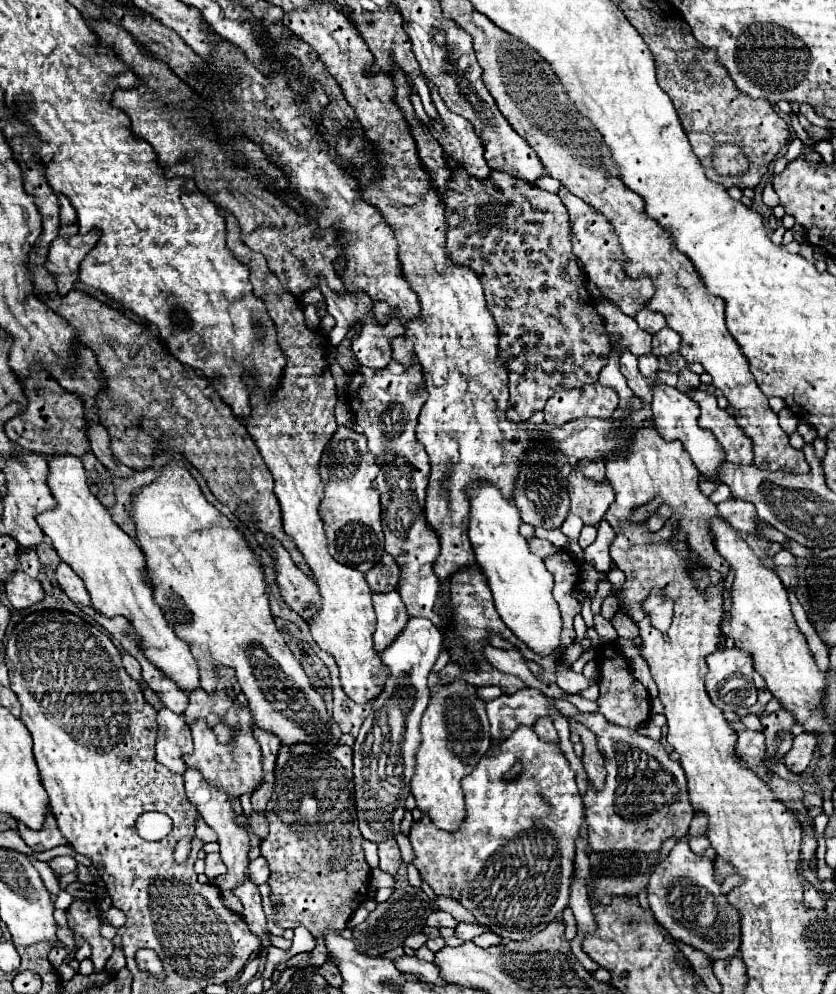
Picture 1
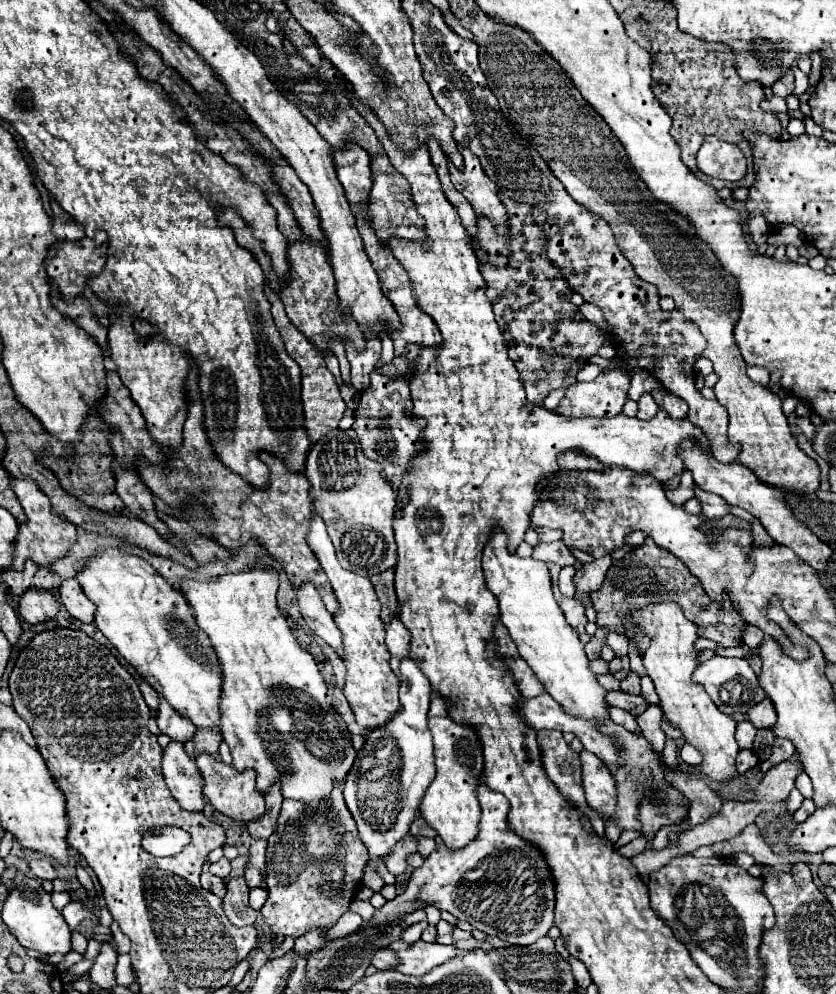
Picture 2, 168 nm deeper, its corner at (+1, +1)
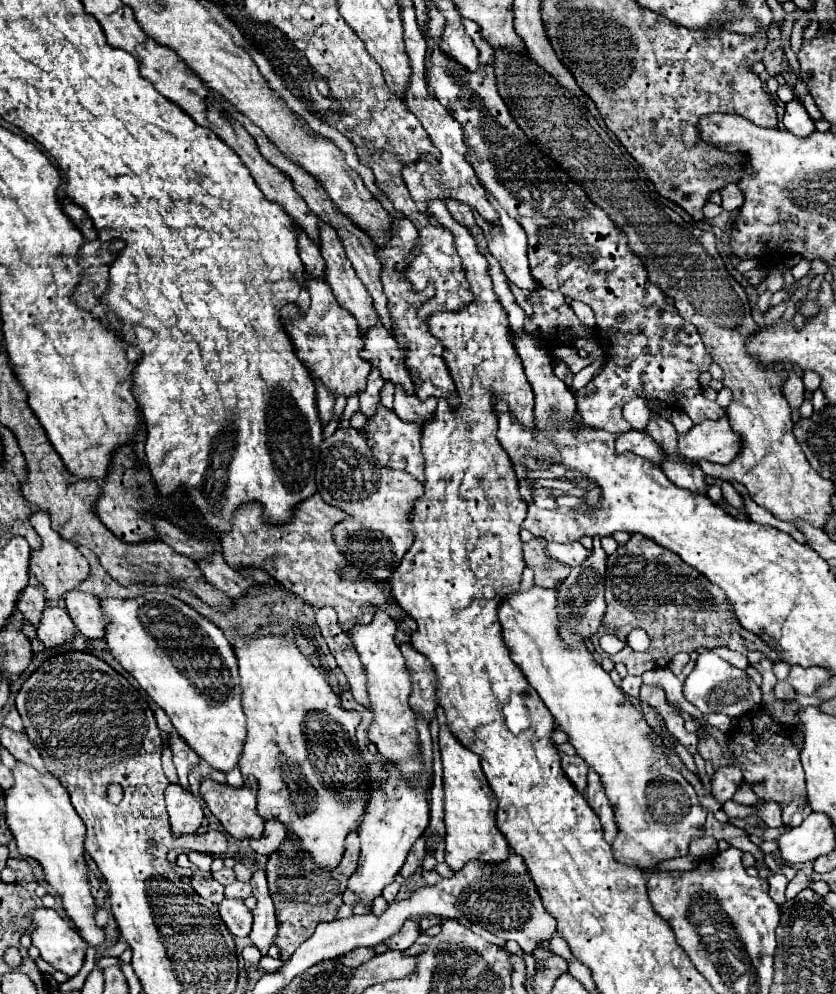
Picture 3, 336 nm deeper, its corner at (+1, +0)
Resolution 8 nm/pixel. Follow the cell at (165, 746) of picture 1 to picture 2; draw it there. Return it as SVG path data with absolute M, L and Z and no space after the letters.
M170 741L162 751L162 773L168 789L176 797L182 809L186 811L202 811L204 795L202 795L202 775L194 759L186 753L180 741Z

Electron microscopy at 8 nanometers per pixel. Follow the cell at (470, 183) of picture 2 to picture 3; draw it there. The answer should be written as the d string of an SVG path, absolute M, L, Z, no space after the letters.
M488 194L488 200L500 214L500 228L488 224L478 214L474 214L474 216L476 216L476 224L480 224L486 240L488 240L490 254L500 262L502 272L514 286L524 288L524 290L534 290L536 280L530 274L530 266L528 266L528 258L526 258L528 244L526 244L524 228L516 220L512 220L490 194Z

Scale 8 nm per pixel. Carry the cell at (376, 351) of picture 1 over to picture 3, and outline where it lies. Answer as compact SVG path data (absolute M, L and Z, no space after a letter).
M396 386L396 396L394 396L394 412L404 420L404 422L414 422L414 424L424 424L434 416L438 400L428 398L426 402L418 400L416 396L408 396L400 386Z

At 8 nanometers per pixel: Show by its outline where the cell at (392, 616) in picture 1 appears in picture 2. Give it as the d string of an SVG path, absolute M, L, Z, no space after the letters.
M392 615L390 623L386 625L386 641L384 643L390 651L390 667L398 675L398 663L410 651L410 633L406 631L406 627L400 623L400 619L396 615Z

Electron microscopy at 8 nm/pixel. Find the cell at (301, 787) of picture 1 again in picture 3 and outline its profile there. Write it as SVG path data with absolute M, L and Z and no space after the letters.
M356 834L348 836L346 852L340 862L340 868L334 872L312 872L308 874L298 858L296 852L296 840L286 838L280 846L278 852L268 856L266 862L266 878L268 878L268 888L272 892L272 900L276 906L276 918L278 918L278 934L274 944L282 950L282 960L288 960L292 952L316 930L320 922L332 922L336 918L338 908L342 906L342 894L346 890L348 878L354 874L356 864L358 864L358 854L360 854L360 840Z

